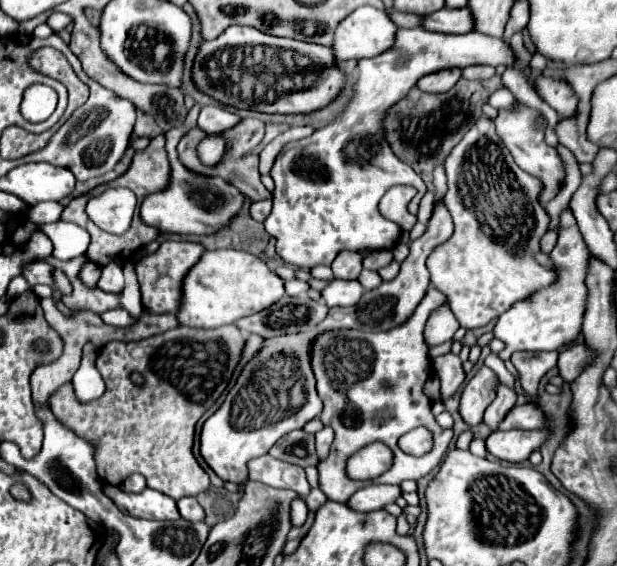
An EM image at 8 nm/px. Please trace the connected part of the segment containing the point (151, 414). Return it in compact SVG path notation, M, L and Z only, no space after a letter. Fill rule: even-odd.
M234 324L220 326L214 330L204 328L188 328L180 326L174 330L168 330L158 336L150 336L146 340L138 342L108 342L100 348L96 366L106 382L106 394L100 396L94 402L78 402L74 390L70 390L70 384L62 386L58 394L50 400L52 412L56 412L56 418L62 420L70 430L74 430L78 436L96 440L96 470L102 482L120 486L130 474L138 472L146 478L146 484L154 490L160 490L174 500L182 496L196 496L210 488L208 474L200 468L192 454L192 442L194 442L194 426L200 420L200 416L218 400L218 396L226 390L228 378L232 376L240 352L244 346L244 336ZM130 374L140 374L144 378L142 384L132 382Z

